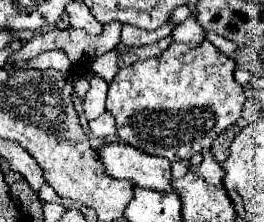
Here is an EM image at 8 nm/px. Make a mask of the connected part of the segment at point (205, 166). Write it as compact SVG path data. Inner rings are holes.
M211 148L206 149L202 153L204 159L201 164L196 167L187 167L188 171L200 174L209 184L216 187L223 187L224 171L215 161Z

